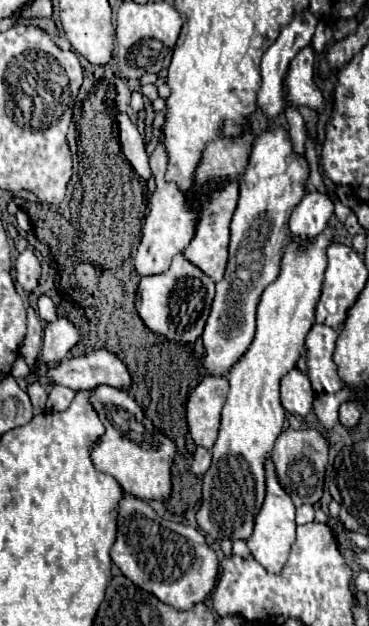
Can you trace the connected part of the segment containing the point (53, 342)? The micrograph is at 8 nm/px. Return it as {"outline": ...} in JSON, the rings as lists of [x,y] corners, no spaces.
{"outline":[[[60,318],[56,322],[46,324],[44,328],[44,348],[42,348],[42,356],[34,362],[34,368],[30,370],[30,374],[26,376],[26,384],[38,382],[38,370],[42,364],[58,362],[64,360],[66,354],[70,352],[70,348],[78,342],[78,332],[74,328],[74,324],[68,318]]]}

